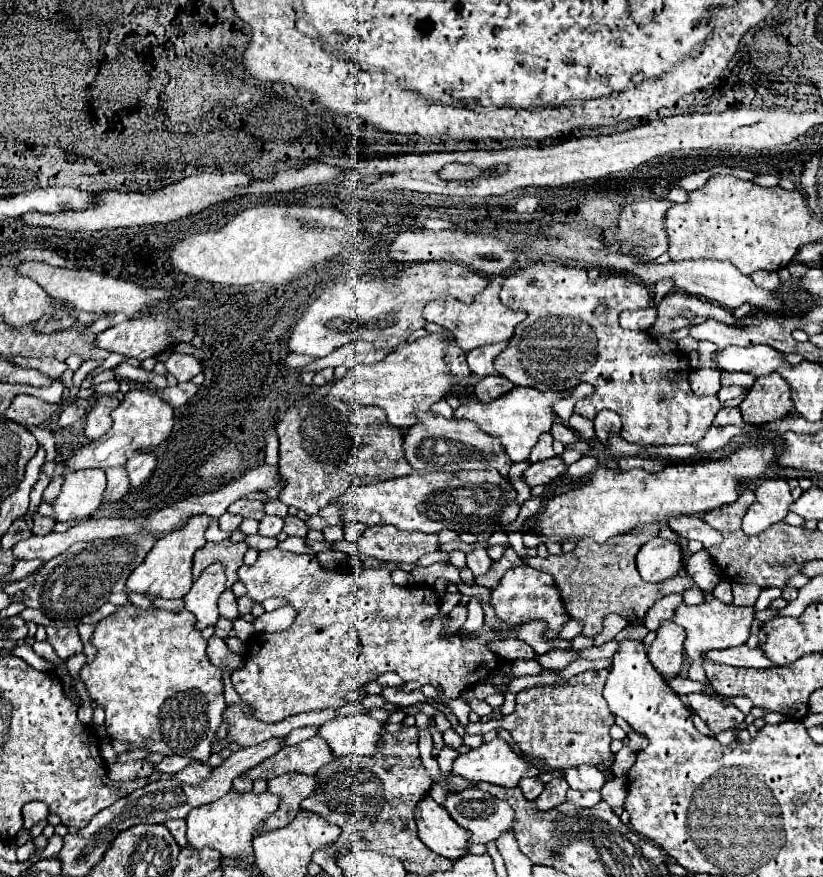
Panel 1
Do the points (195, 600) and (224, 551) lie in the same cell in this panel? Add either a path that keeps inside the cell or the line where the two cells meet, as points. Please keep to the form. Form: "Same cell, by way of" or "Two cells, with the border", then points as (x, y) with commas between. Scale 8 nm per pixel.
Two cells, with the border (194, 579), (198, 578), (206, 567), (214, 563), (221, 563), (221, 566), (228, 573), (229, 587)

